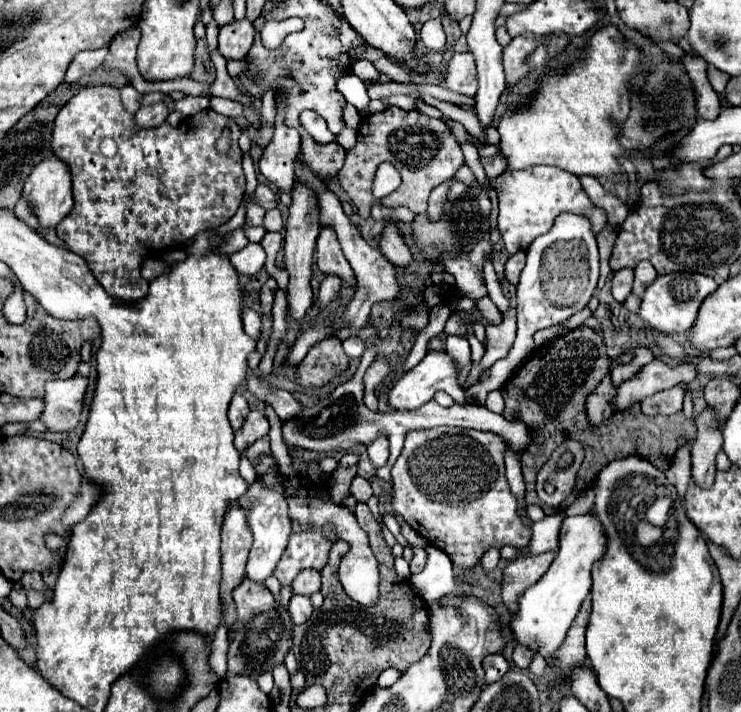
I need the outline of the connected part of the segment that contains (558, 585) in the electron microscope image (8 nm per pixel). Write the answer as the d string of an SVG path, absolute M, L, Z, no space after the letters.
M591 515L565 517L559 533L557 557L547 569L547 573L531 585L521 597L519 607L511 613L509 629L519 645L529 647L533 653L551 659L551 655L561 647L569 627L573 625L581 603L591 589L591 565L605 553L605 531L601 523Z

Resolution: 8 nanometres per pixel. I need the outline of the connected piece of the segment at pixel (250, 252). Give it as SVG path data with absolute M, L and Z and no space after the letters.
M249 243L245 249L233 253L233 267L243 275L257 275L264 266L265 252L259 243Z

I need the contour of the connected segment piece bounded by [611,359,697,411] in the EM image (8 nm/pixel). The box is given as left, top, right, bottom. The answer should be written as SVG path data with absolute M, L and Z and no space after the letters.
M651 361L645 365L633 379L621 383L617 387L617 393L611 401L615 411L623 411L633 403L639 403L641 399L661 391L661 389L671 389L679 383L691 383L695 379L697 371L689 363L681 363L675 369L665 365L663 361Z

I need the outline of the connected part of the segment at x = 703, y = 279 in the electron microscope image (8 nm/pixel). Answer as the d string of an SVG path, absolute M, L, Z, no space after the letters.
M669 273L669 275L657 275L657 279L645 289L643 297L641 297L641 307L639 307L639 315L641 319L663 333L685 333L695 317L697 317L697 309L703 303L703 299L713 293L717 289L717 283L707 277L707 275L699 275L699 273Z

